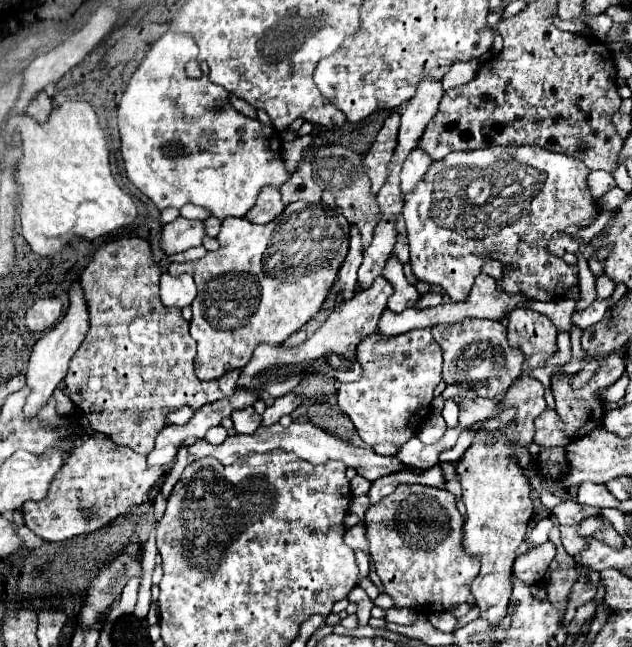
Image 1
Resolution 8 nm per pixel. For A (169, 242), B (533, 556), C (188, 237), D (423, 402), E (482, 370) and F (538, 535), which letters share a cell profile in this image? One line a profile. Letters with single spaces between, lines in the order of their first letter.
A C
B
D
E
F

